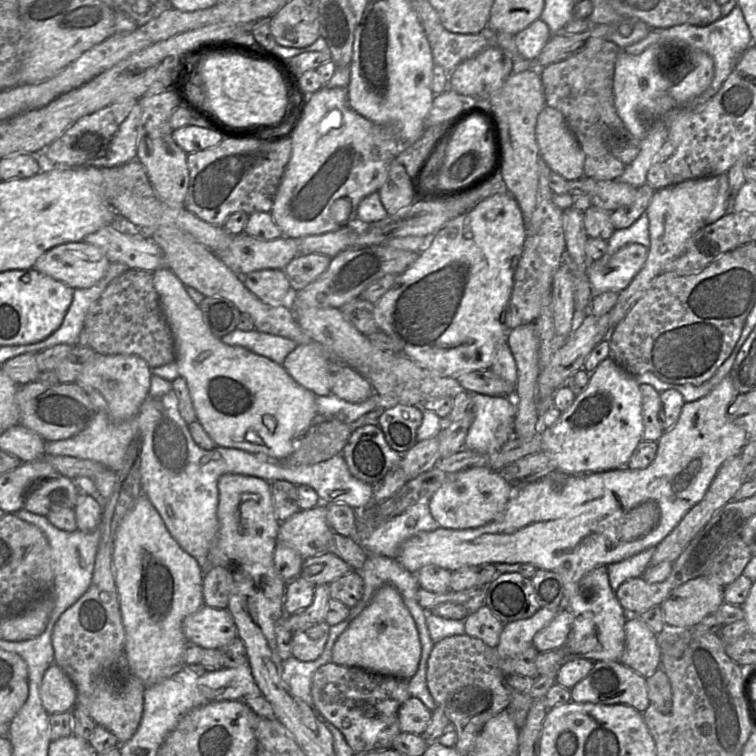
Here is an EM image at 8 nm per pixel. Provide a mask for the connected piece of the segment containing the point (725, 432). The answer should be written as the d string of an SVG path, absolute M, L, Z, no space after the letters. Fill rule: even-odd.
M728 374L705 397L702 397L693 402L685 402L678 421L671 429L665 431L661 438L657 441L657 454L652 463L644 469L633 470L623 467L604 472L570 475L561 485L556 485L547 478L542 478L540 480L524 484L514 490L512 497L508 501L506 509L504 510L503 514L500 515L497 519L477 528L459 530L439 527L433 531L420 532L417 535L406 540L401 545L399 555L396 559L401 563L404 568L414 574L416 574L421 568L428 565L435 565L447 569L450 572L454 572L470 566L500 563L532 564L538 569L545 569L559 574L564 584L564 596L561 600L559 608L541 607L530 618L513 621L504 625L503 631L499 638L499 643L496 646L496 651L500 658L516 657L530 646L533 646L533 638L535 634L542 630L544 627L546 627L561 610L569 609L569 602L571 598L575 595L579 582L587 573L589 573L598 566L607 566L616 562L620 562L644 550L652 547L657 547L658 544L661 543L661 541L677 526L677 524L686 515L686 513L703 499L721 465L730 457L734 455L739 455L743 447L747 444L748 436L745 429L739 424L735 423L727 413L729 405L737 398L738 395L739 394L733 385L733 381Z

